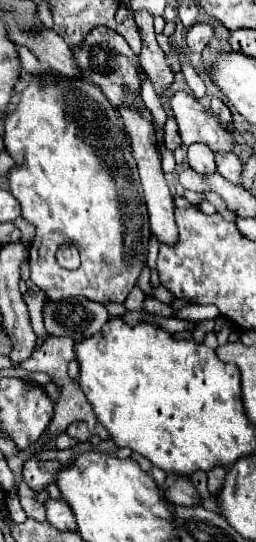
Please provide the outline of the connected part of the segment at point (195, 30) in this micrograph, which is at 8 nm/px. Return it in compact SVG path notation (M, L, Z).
M205 23L193 25L185 37L189 53L201 53L211 37L213 37L213 29L209 25L205 25Z

